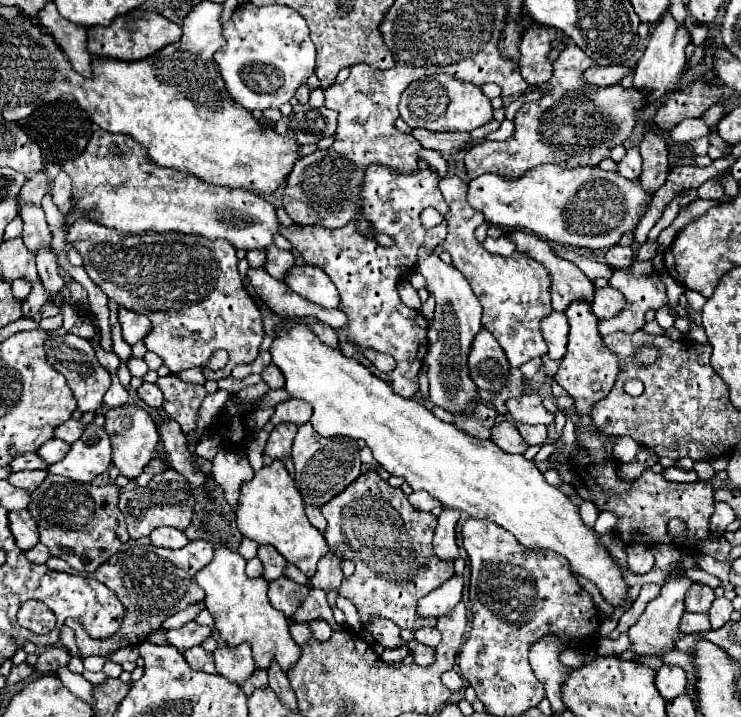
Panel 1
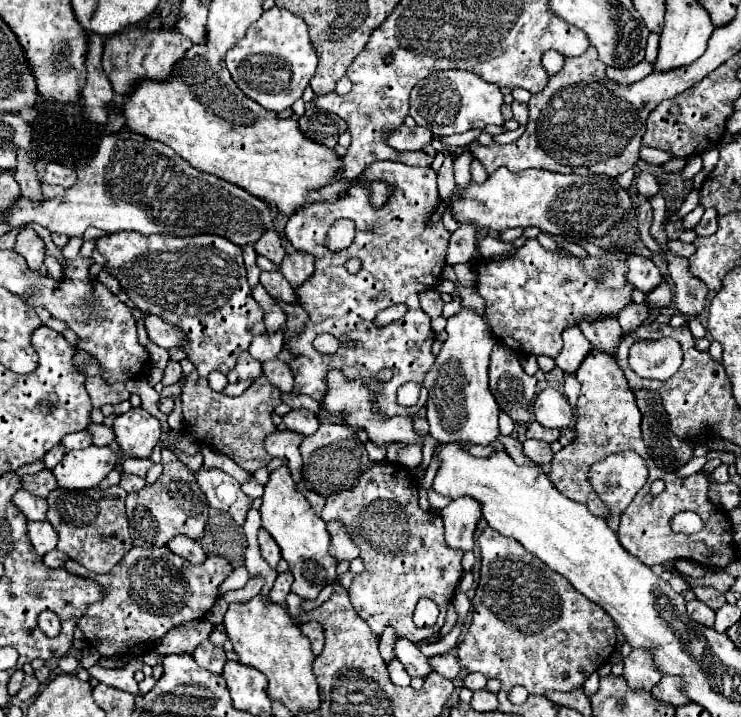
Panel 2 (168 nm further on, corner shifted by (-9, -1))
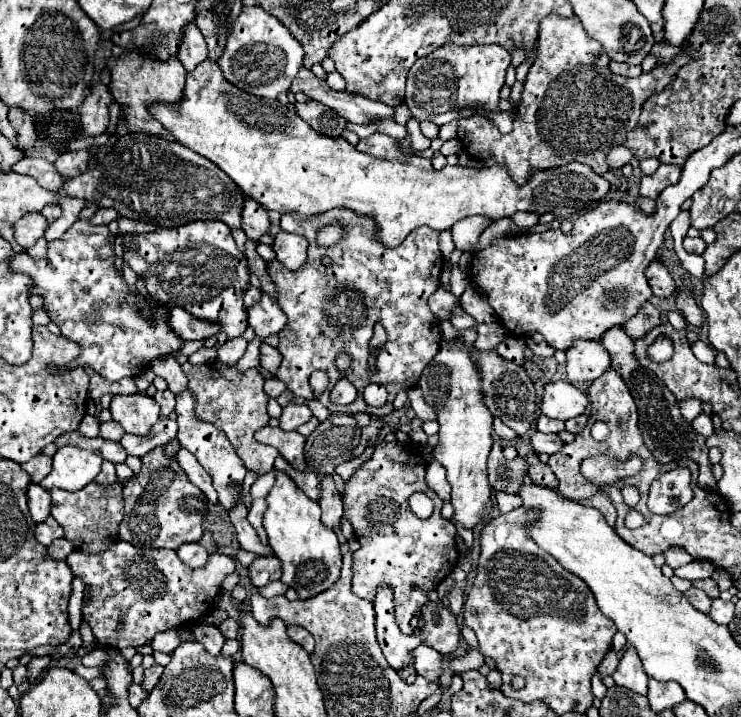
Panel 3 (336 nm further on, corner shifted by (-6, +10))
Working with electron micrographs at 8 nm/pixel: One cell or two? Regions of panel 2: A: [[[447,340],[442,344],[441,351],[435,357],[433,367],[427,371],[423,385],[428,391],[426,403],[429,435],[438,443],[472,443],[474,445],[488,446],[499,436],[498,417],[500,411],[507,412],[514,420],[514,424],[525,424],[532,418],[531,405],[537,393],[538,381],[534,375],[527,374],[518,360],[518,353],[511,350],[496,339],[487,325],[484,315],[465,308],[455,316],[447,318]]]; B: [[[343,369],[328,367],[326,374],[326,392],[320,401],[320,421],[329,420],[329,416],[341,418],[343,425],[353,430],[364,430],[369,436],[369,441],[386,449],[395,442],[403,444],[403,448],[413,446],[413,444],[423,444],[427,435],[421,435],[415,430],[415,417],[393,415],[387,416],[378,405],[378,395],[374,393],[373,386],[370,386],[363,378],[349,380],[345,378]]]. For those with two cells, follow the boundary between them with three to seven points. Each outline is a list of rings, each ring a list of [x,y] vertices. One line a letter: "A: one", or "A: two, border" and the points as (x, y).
A: two, border (498, 341), (492, 346), (490, 351), (487, 376), (490, 393), (500, 410)
B: one

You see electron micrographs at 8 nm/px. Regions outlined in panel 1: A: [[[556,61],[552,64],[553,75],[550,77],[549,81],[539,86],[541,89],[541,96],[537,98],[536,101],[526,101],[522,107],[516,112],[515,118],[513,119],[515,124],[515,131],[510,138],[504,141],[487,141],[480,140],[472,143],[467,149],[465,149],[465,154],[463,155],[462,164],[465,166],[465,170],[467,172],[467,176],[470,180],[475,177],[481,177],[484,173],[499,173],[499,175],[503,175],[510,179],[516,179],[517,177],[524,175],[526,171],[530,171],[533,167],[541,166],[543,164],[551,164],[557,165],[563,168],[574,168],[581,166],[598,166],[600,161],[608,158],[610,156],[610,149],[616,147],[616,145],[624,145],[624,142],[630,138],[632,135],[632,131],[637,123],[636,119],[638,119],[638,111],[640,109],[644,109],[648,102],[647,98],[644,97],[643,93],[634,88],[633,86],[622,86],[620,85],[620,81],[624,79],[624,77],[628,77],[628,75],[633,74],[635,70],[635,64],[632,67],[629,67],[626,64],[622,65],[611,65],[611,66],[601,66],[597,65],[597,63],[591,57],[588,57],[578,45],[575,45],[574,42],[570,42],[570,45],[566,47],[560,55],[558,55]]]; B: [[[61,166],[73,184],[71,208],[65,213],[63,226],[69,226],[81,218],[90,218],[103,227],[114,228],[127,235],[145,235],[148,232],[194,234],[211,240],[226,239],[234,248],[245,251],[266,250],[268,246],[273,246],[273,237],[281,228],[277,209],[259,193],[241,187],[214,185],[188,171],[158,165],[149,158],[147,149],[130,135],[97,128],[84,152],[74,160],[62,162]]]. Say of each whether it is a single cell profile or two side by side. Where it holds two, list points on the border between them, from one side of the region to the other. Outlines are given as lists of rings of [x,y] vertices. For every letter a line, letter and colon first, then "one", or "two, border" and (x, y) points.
A: two, border (596, 64), (590, 66), (582, 74), (582, 77), (587, 82), (601, 87), (619, 83)
B: one

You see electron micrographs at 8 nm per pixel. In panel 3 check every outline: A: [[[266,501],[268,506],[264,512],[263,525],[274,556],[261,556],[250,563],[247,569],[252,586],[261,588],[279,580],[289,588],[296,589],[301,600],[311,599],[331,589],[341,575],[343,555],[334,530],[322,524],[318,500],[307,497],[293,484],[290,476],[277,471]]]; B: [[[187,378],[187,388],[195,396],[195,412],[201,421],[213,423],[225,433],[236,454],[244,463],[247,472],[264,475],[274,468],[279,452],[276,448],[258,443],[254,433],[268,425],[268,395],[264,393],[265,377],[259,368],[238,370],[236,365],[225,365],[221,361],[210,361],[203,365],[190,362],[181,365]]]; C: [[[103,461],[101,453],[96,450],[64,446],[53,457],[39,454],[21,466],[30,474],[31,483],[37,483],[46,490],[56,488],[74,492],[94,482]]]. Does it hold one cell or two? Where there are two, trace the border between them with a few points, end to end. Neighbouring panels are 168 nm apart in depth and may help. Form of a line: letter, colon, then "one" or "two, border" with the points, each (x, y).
A: two, border (274, 556), (280, 562), (280, 579)
B: one
C: two, border (53, 457), (51, 469), (39, 484)

